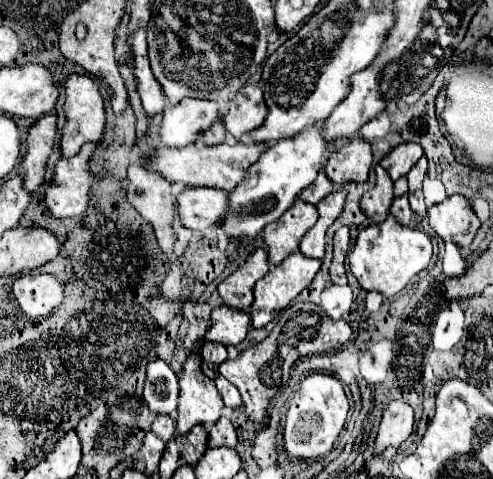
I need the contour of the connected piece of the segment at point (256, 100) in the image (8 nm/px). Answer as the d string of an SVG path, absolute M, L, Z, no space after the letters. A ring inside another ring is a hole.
M245 85L235 99L231 101L229 113L225 115L223 123L227 133L241 141L243 135L251 133L253 129L261 127L267 117L267 105L263 101L263 91L257 85Z

